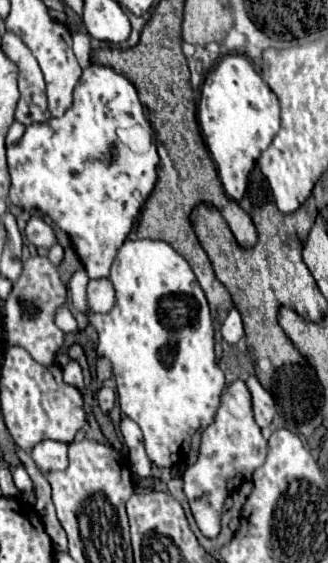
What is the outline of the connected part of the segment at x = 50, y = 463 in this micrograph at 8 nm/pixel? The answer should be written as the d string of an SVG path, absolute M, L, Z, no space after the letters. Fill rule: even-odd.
M43 439L29 451L29 455L43 473L51 469L67 467L67 443L61 443L61 441Z

